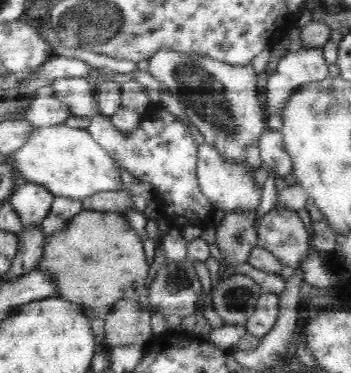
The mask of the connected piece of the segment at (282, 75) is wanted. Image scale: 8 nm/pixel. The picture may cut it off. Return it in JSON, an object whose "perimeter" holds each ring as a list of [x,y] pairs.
{"perimeter":[[[320,47],[304,48],[300,52],[288,51],[280,58],[276,69],[266,80],[268,114],[279,118],[294,90],[329,77],[329,64],[322,53]]]}

